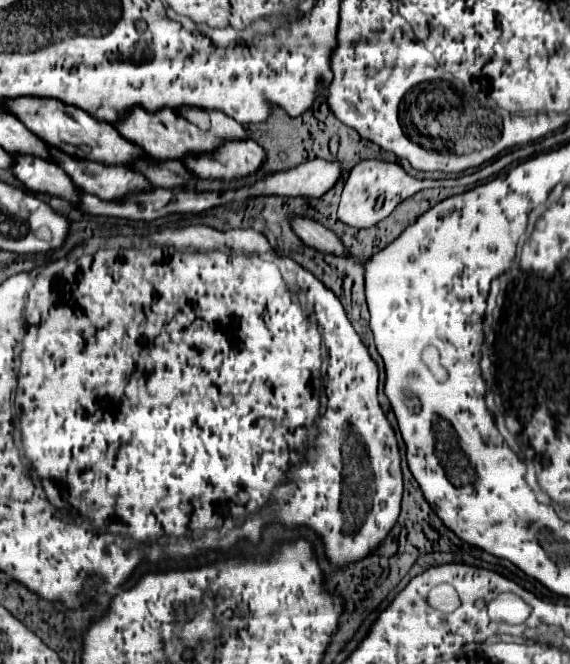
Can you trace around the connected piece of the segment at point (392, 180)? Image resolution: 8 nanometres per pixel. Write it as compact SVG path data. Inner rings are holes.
M364 160L356 164L344 184L340 208L338 208L338 220L352 228L370 228L378 224L382 218L386 218L400 202L414 196L416 192L424 188L434 186L446 186L446 180L416 180L412 178L400 164L396 162L382 162L382 160Z

